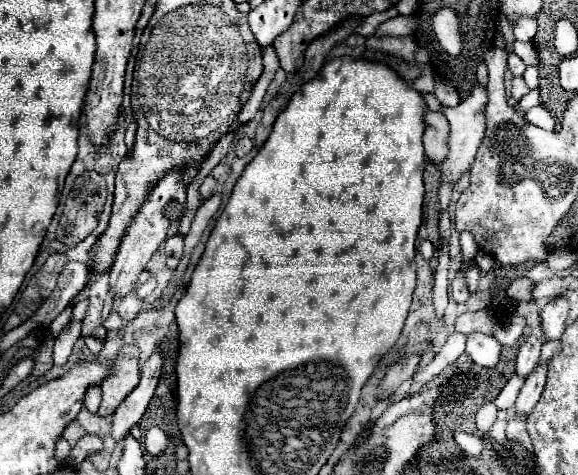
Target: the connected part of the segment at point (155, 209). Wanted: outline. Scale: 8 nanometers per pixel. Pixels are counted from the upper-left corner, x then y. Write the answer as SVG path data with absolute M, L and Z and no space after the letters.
M169 172L169 176L165 176L149 194L149 198L145 200L145 204L141 206L141 210L137 212L137 216L133 218L127 234L121 240L119 252L115 256L115 262L109 270L109 292L115 298L123 298L129 292L135 290L139 274L145 270L147 262L151 260L151 256L157 252L157 248L165 242L167 238L167 228L169 228L169 218L165 218L163 210L167 206L169 200L183 200L185 202L185 186L179 182L179 172Z

